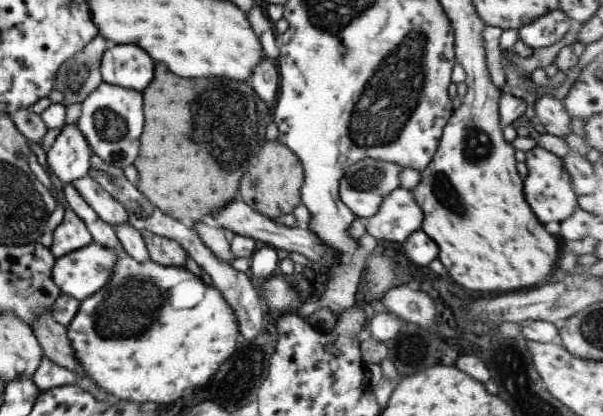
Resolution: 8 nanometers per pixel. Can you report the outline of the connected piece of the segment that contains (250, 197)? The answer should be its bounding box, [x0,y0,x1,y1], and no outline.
[239,141,303,219]

